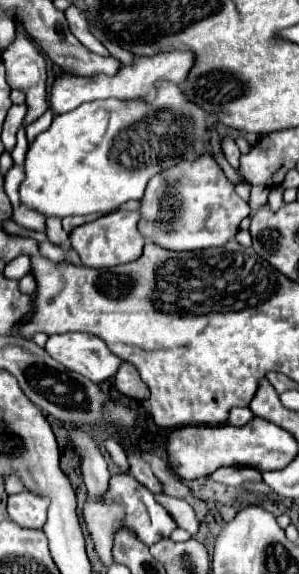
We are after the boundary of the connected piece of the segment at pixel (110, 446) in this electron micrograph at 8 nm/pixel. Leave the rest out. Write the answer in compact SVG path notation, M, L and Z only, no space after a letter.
M105 439L103 441L105 449L109 451L109 455L113 457L113 461L117 461L117 465L129 473L129 463L127 463L127 455L125 455L125 449L115 441L115 439Z

